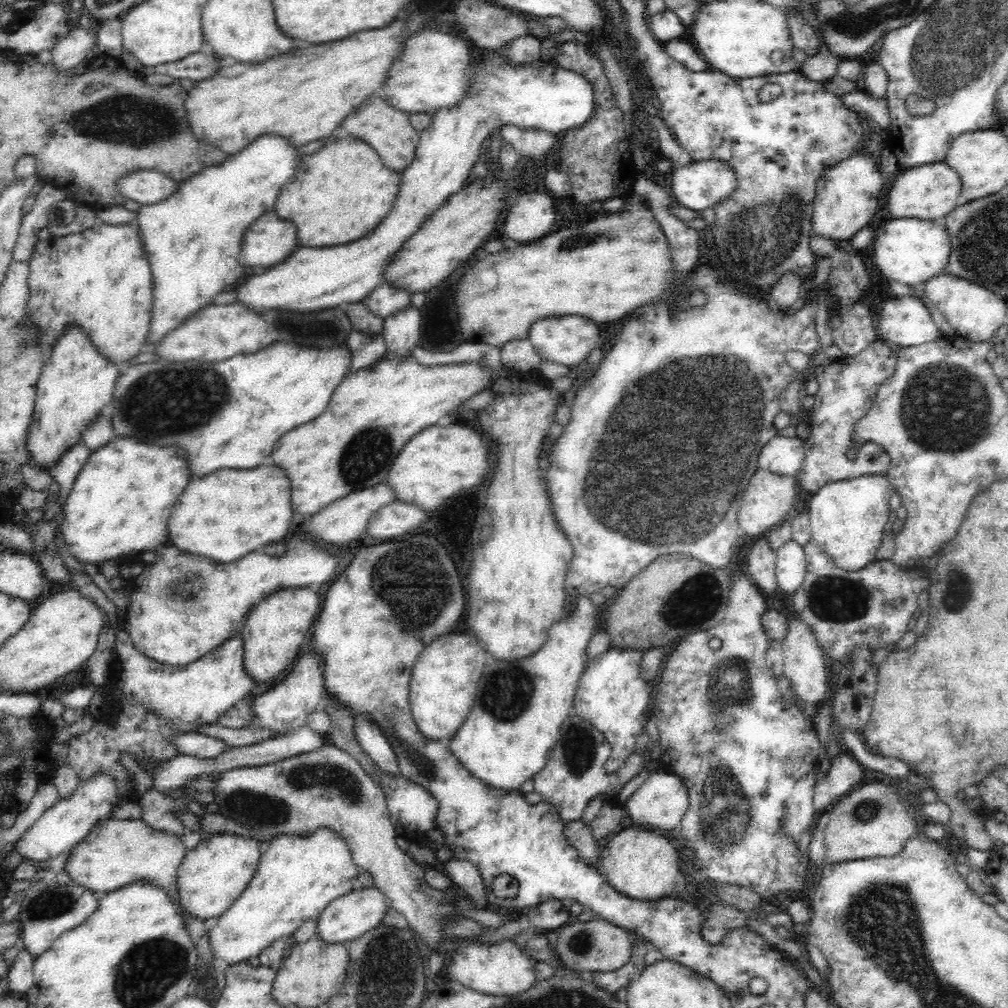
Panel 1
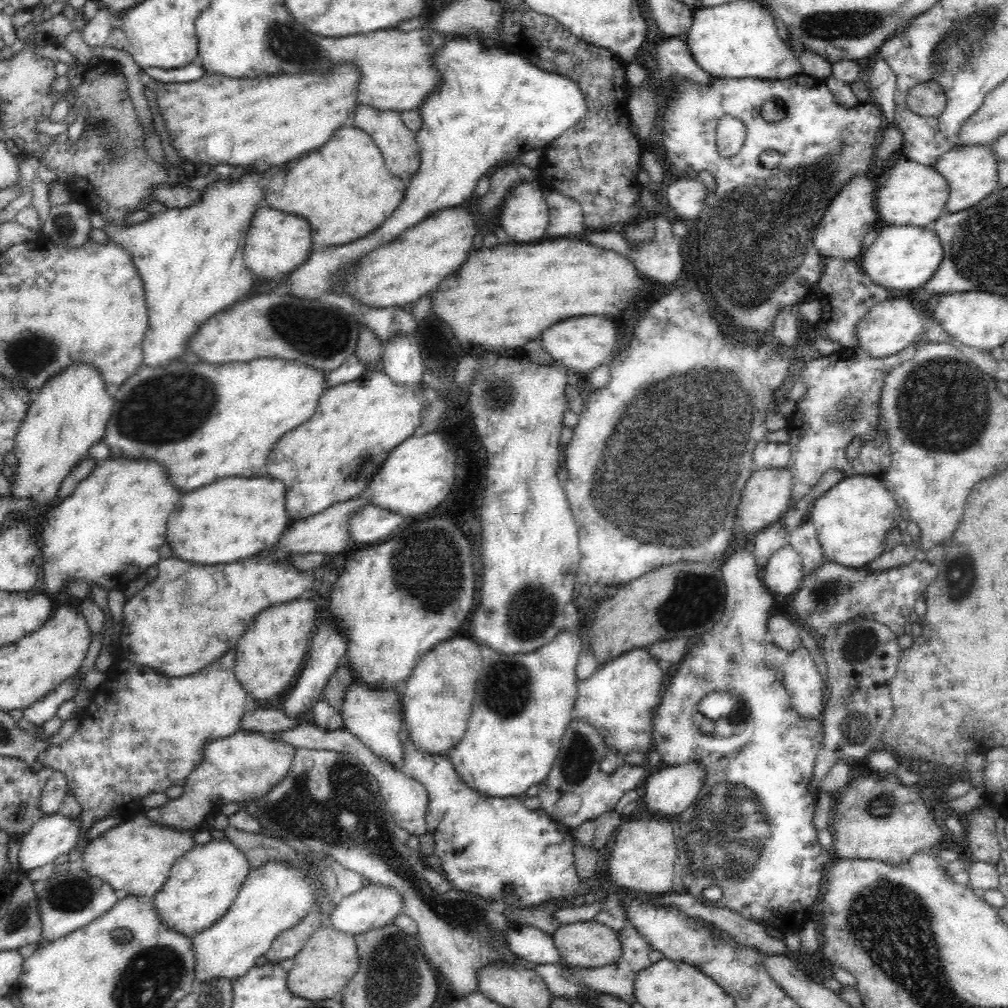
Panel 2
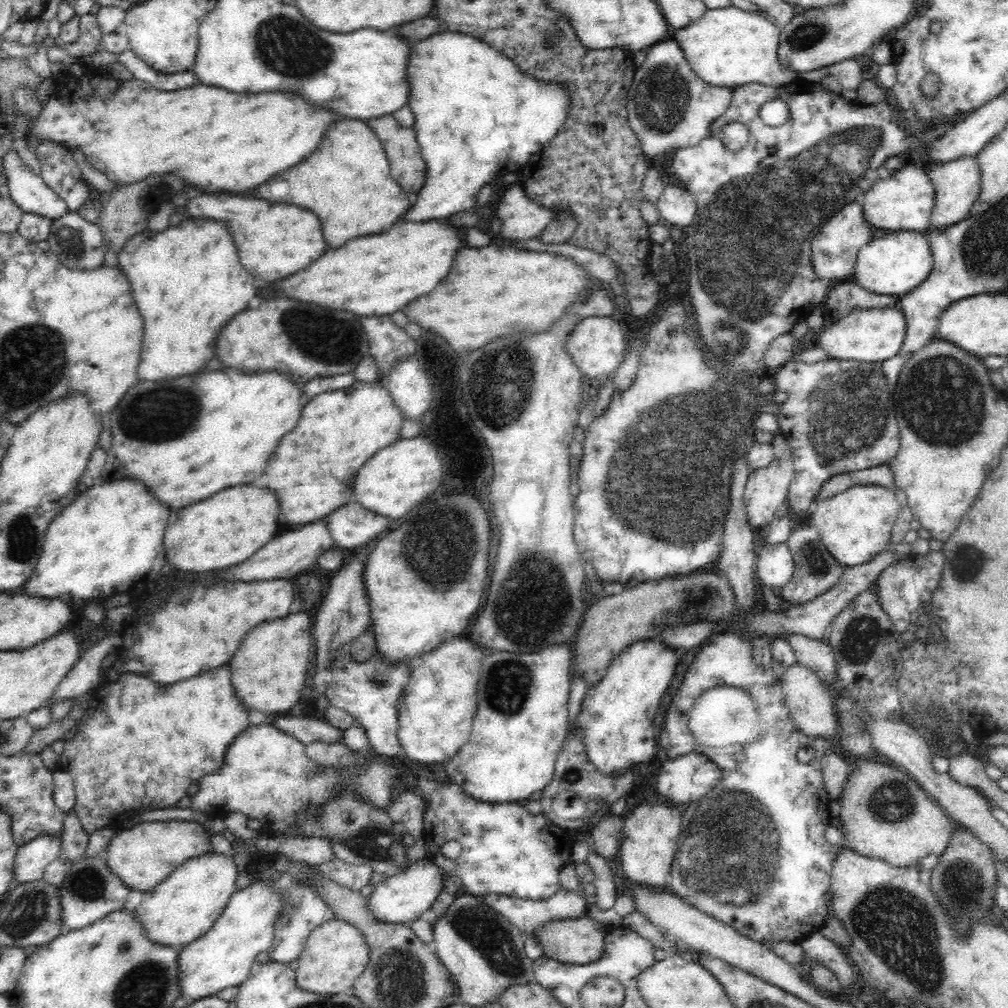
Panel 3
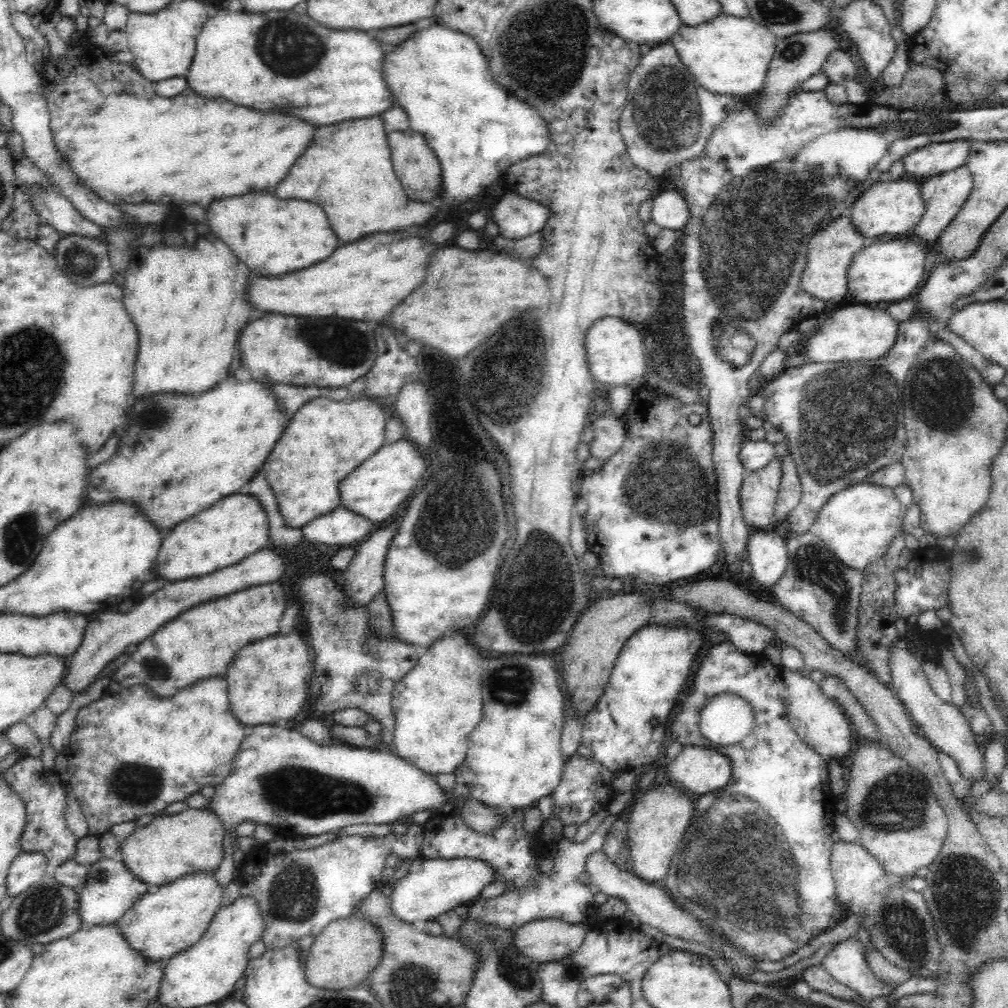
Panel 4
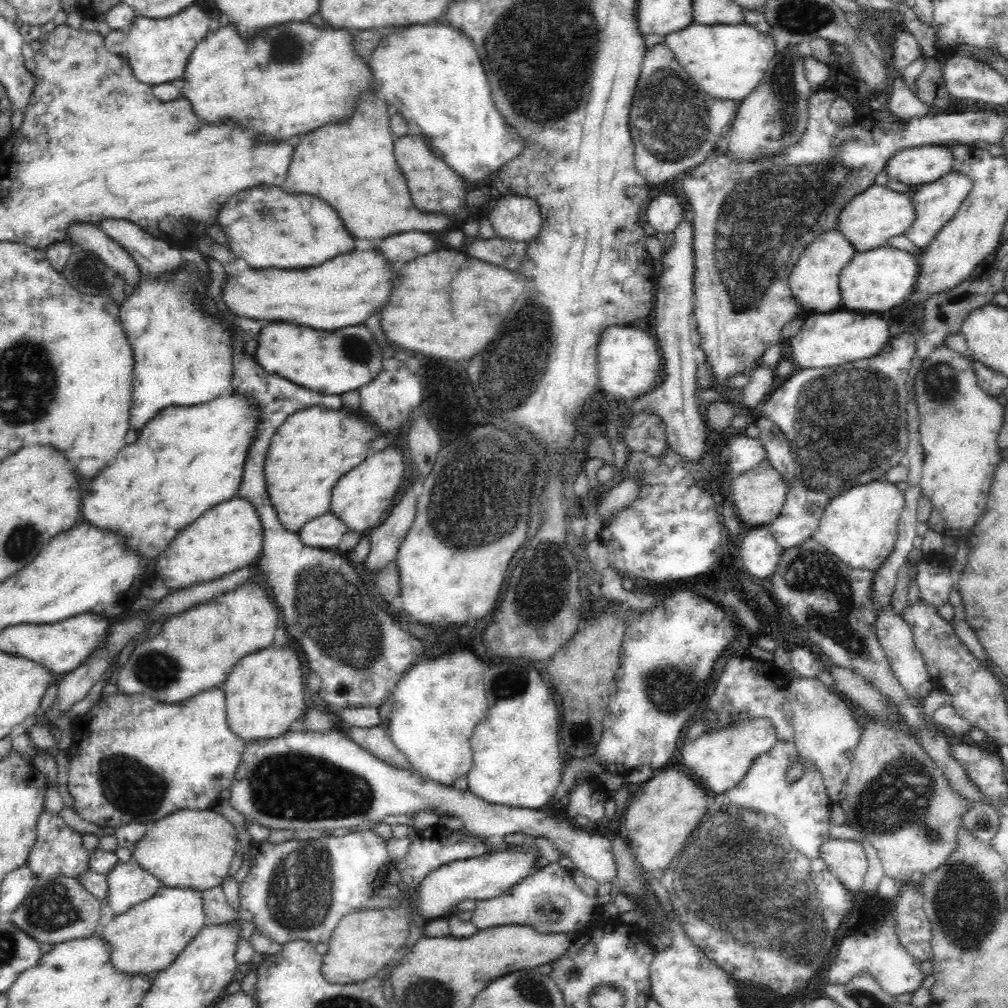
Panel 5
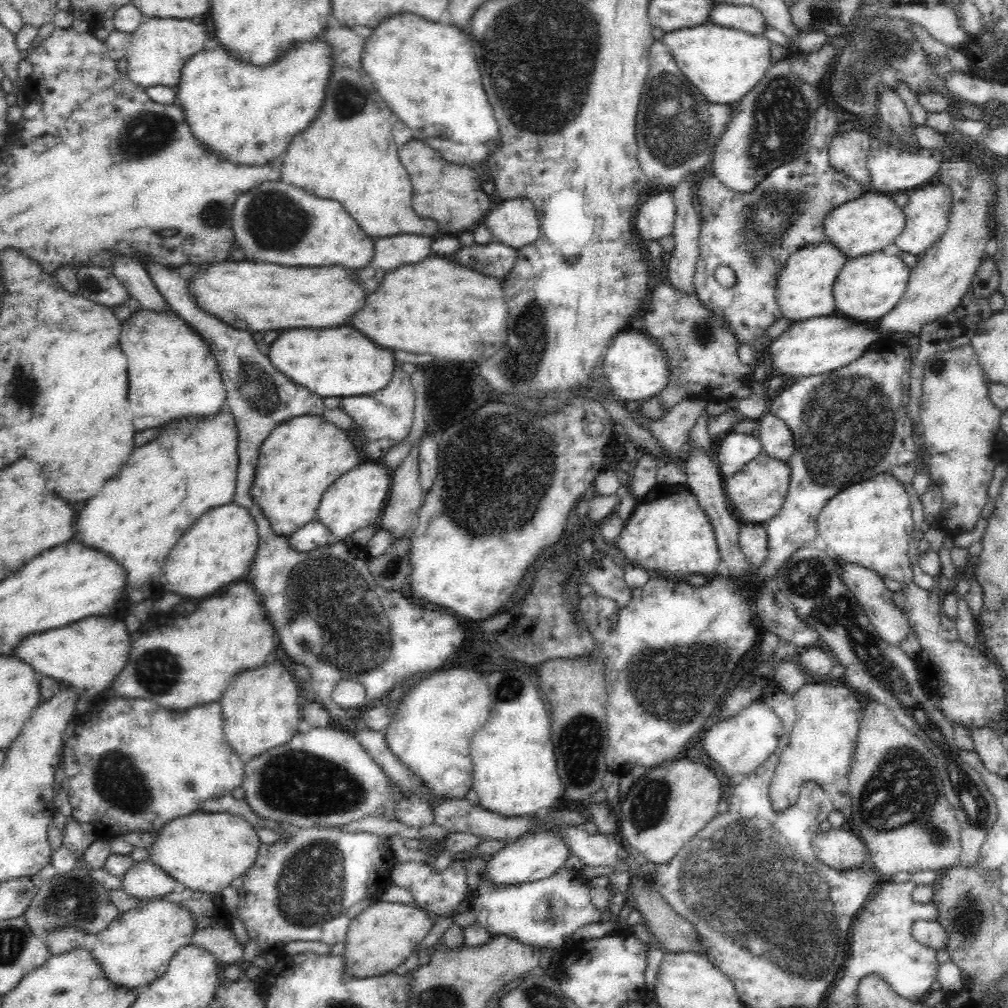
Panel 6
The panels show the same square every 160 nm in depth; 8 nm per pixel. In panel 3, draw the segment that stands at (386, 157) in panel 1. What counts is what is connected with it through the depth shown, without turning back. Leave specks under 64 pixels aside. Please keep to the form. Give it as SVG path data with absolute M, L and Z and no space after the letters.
M392 114L368 118L364 123L380 139L392 170L391 176L398 180L406 192L414 192L412 197L416 196L424 184L426 165L413 127L406 128L398 124Z

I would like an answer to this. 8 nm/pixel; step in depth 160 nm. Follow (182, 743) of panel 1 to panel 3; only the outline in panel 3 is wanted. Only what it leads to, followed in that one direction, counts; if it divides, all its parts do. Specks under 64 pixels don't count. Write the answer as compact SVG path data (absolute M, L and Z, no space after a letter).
M269 724L245 728L227 747L220 768L214 770L212 774L198 778L197 784L199 789L191 796L192 811L217 816L242 812L248 819L258 819L263 824L262 835L278 833L298 835L298 829L294 825L295 815L304 811L309 802L312 802L312 805L324 805L328 802L330 790L336 786L336 773L330 767L324 769L316 765L312 759L308 759L302 742Z

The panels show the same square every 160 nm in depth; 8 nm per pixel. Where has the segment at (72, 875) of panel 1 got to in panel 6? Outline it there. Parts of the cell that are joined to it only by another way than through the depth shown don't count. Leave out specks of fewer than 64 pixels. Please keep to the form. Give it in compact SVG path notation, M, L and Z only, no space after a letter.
M197 811L166 822L155 834L147 860L185 888L216 894L230 886L234 878L245 874L254 864L258 848L258 835L244 818L229 813Z

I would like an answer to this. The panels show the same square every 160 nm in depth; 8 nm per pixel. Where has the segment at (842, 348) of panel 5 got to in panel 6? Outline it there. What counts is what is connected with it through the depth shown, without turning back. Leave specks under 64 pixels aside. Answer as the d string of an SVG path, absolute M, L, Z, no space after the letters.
M809 318L795 322L782 337L773 340L768 349L771 369L774 374L804 378L810 374L824 374L838 370L860 358L882 335L866 324L856 324L848 318Z

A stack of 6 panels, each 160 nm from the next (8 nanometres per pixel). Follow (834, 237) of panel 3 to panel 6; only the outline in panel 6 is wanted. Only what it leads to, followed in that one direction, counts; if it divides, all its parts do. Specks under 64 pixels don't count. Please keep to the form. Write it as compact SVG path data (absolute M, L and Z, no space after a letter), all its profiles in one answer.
M830 241L804 246L794 252L784 268L780 269L776 285L776 300L783 316L793 322L804 321L814 316L830 316L835 307L833 284L847 262L846 255Z

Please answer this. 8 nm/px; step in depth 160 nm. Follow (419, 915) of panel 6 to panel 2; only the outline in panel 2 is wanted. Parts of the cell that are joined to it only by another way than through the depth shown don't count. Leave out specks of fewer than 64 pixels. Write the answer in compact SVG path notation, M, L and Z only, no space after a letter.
M323 924L304 943L301 952L296 954L293 966L286 976L286 987L300 998L317 1001L322 999L341 1000L342 990L356 974L359 955L354 935L340 932L330 924Z

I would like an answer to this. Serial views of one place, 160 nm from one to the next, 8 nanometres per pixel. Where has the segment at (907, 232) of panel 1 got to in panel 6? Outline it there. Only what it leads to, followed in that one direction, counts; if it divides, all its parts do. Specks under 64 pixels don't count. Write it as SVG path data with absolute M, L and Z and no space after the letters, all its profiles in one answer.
M884 249L857 258L847 258L833 284L835 307L840 314L863 324L874 322L900 302L907 289L911 269L893 249Z

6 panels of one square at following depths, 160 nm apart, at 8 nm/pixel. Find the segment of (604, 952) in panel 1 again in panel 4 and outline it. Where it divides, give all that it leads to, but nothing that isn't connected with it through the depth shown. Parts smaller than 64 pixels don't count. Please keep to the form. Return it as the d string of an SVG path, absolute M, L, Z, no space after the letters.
M540 918L527 922L513 931L513 943L516 949L529 958L533 964L561 961L562 958L576 954L584 942L584 937L593 926L589 922L570 924L556 918Z

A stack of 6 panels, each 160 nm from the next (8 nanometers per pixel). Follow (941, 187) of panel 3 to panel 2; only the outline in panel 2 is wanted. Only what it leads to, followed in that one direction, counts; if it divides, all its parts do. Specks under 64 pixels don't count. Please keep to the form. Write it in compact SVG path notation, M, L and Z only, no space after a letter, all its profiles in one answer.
M958 144L942 154L933 167L946 178L950 185L950 198L946 202L948 213L961 212L977 206L998 189L998 159L990 144Z

